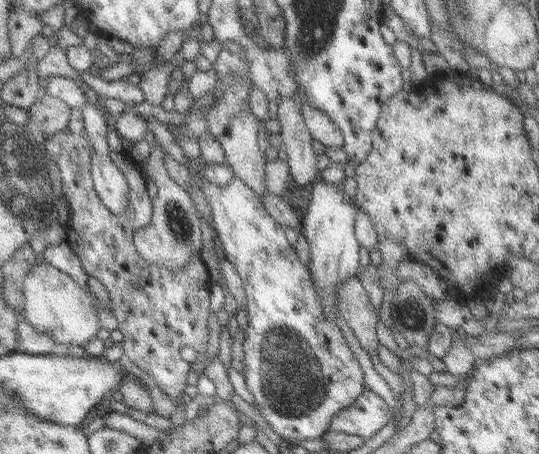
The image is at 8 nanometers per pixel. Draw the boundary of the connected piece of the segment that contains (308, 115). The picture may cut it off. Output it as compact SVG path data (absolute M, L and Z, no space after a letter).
M306 102L299 104L299 108L307 132L313 140L317 140L325 148L342 148L344 142L341 133L327 116Z

